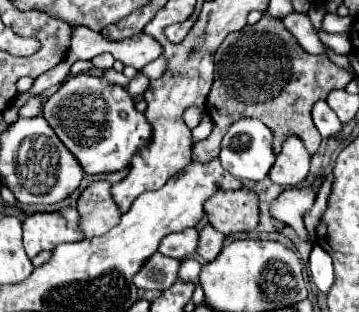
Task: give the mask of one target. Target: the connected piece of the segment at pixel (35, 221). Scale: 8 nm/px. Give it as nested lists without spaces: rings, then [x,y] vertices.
[[[66,207],[56,213],[34,213],[24,219],[24,249],[32,259],[40,251],[52,251],[60,243],[82,241],[82,231],[78,231],[78,211]]]

